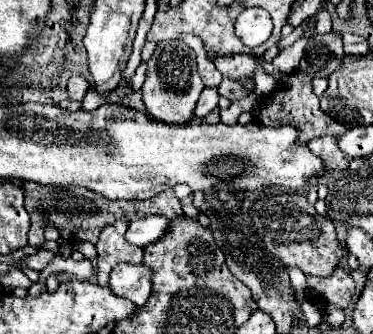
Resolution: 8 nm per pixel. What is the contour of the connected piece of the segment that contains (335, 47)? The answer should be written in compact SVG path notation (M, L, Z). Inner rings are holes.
M339 32L317 34L307 42L299 70L313 78L329 78L329 74L333 74L333 70L341 66L343 58L343 38Z

